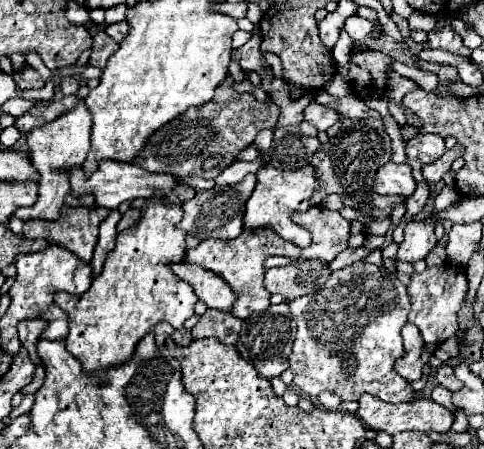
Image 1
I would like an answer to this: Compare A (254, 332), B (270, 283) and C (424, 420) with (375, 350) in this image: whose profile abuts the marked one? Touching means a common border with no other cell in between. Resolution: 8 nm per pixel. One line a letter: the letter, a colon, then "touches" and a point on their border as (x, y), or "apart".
A: touches (294, 334)
B: touches (312, 292)
C: touches (384, 400)

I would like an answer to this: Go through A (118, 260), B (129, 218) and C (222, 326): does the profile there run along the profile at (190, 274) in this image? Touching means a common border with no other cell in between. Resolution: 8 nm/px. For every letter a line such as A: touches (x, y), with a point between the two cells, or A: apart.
A: touches (182, 278)
B: apart
C: touches (218, 309)

